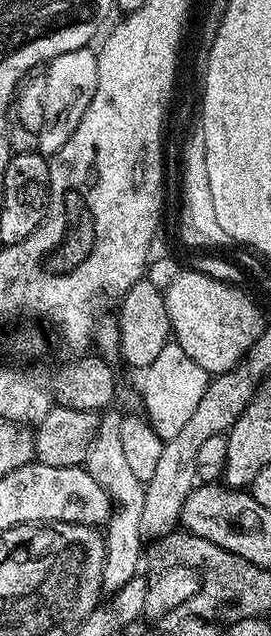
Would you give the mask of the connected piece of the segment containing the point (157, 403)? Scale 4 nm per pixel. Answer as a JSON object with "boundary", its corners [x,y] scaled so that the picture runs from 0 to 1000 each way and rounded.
{"boundary":[[[627,536],[528,585],[524,593],[524,624],[546,649],[539,659],[587,689],[601,693],[635,690],[723,646],[723,638],[771,605],[775,590],[679,557],[653,538]]]}

